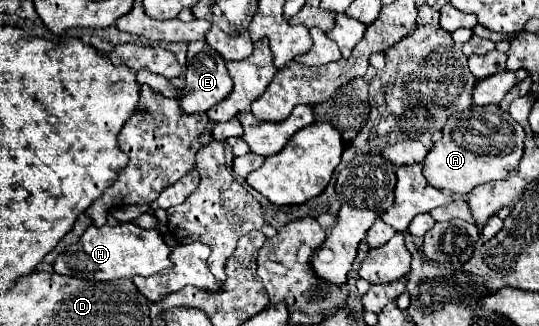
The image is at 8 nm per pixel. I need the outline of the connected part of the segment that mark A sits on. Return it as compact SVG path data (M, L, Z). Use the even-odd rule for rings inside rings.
M473 105L469 111L455 113L447 121L441 141L431 147L429 155L423 161L423 175L427 175L429 185L433 185L435 189L455 195L467 195L477 185L505 179L523 157L523 141L523 127L499 105ZM477 169L481 169L481 175L473 175Z

